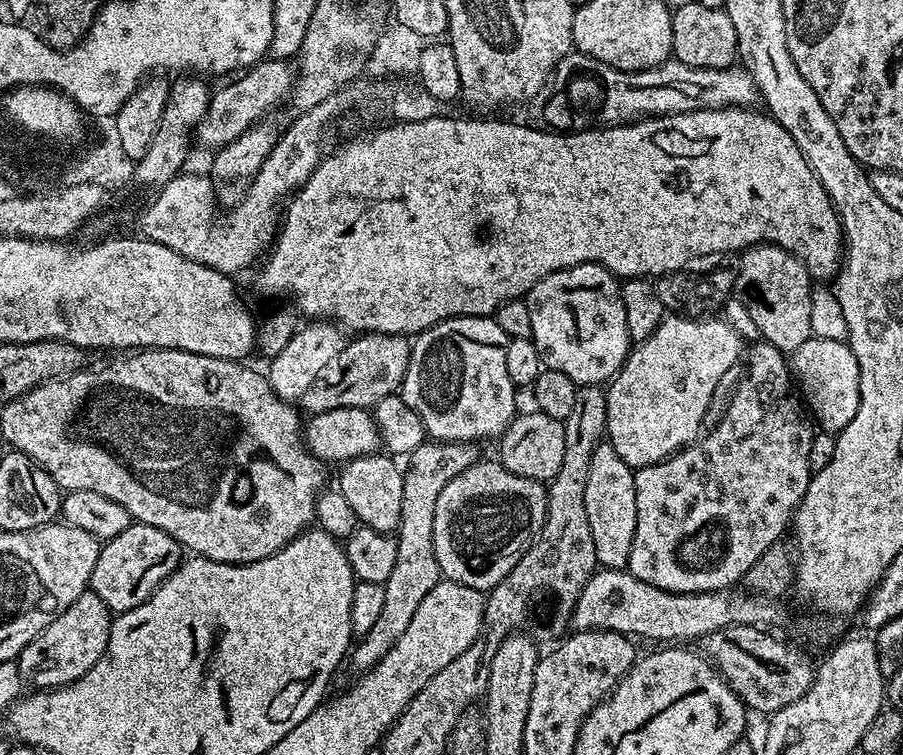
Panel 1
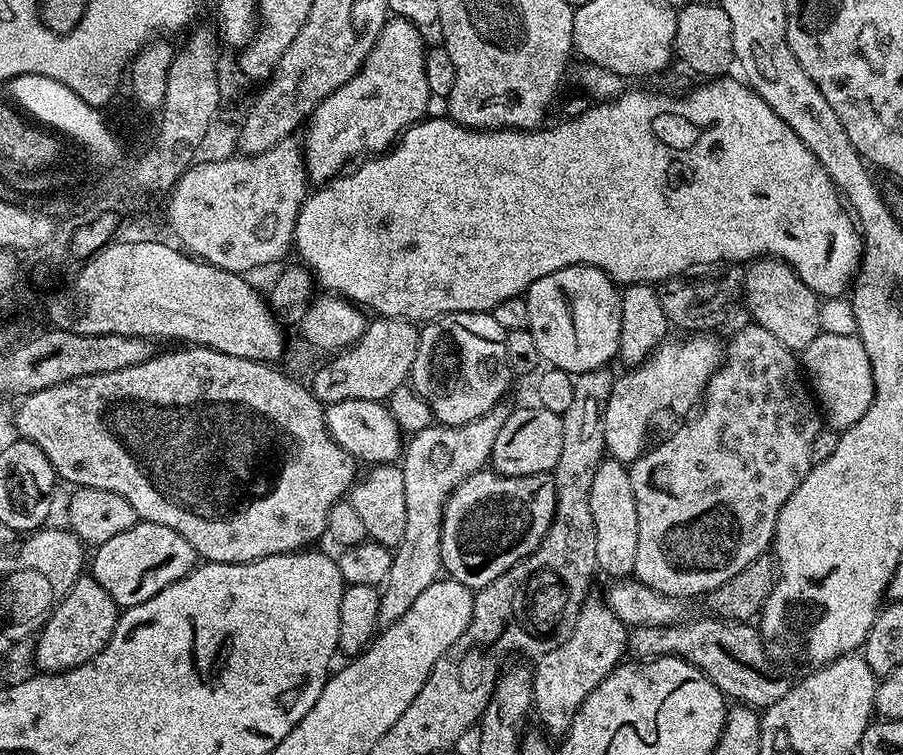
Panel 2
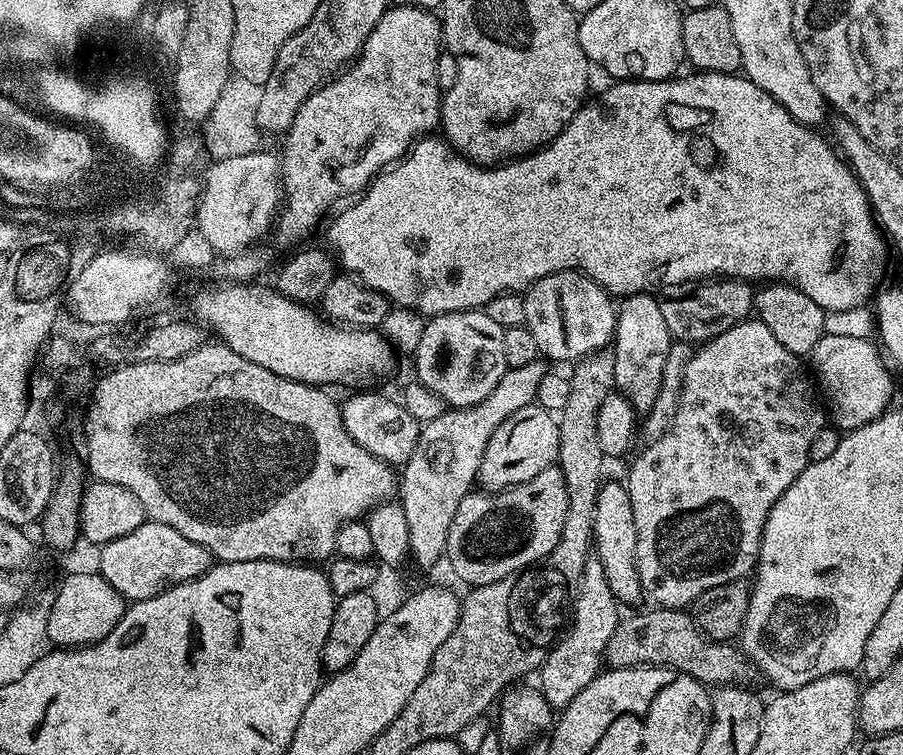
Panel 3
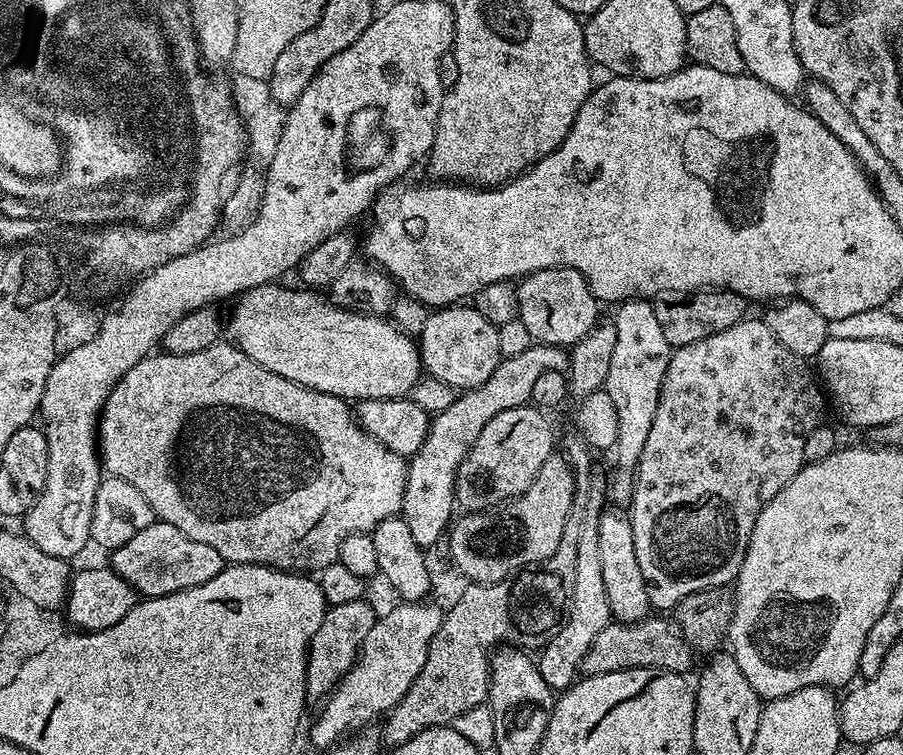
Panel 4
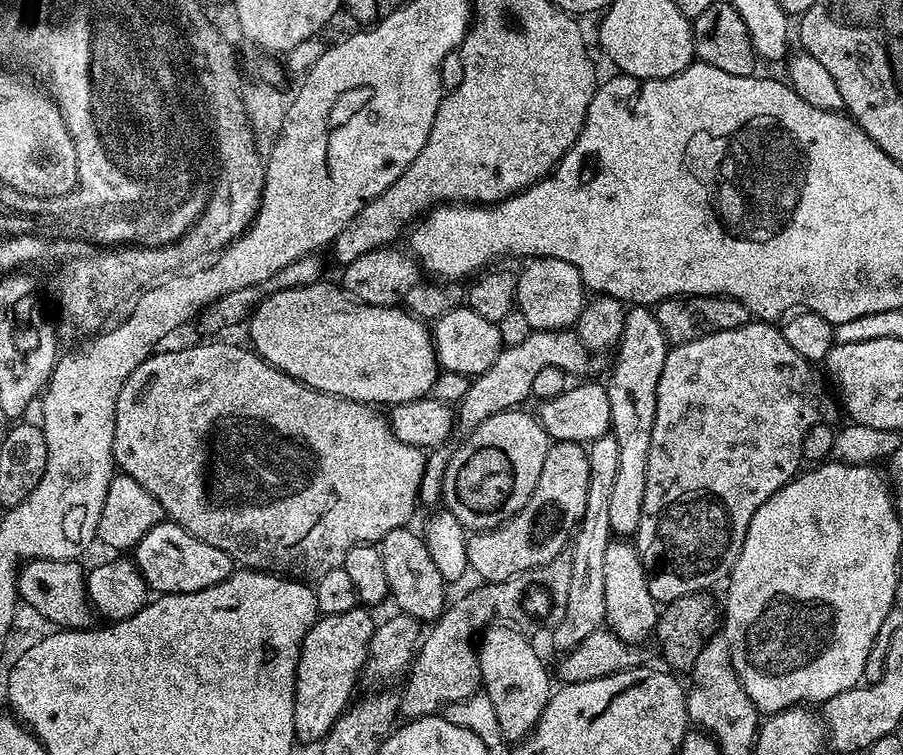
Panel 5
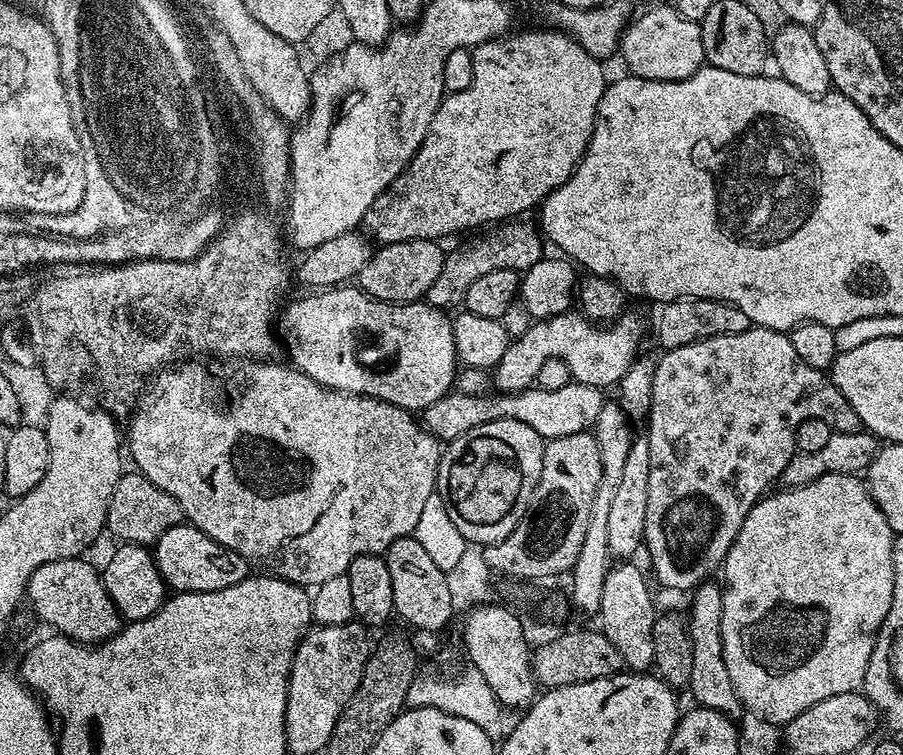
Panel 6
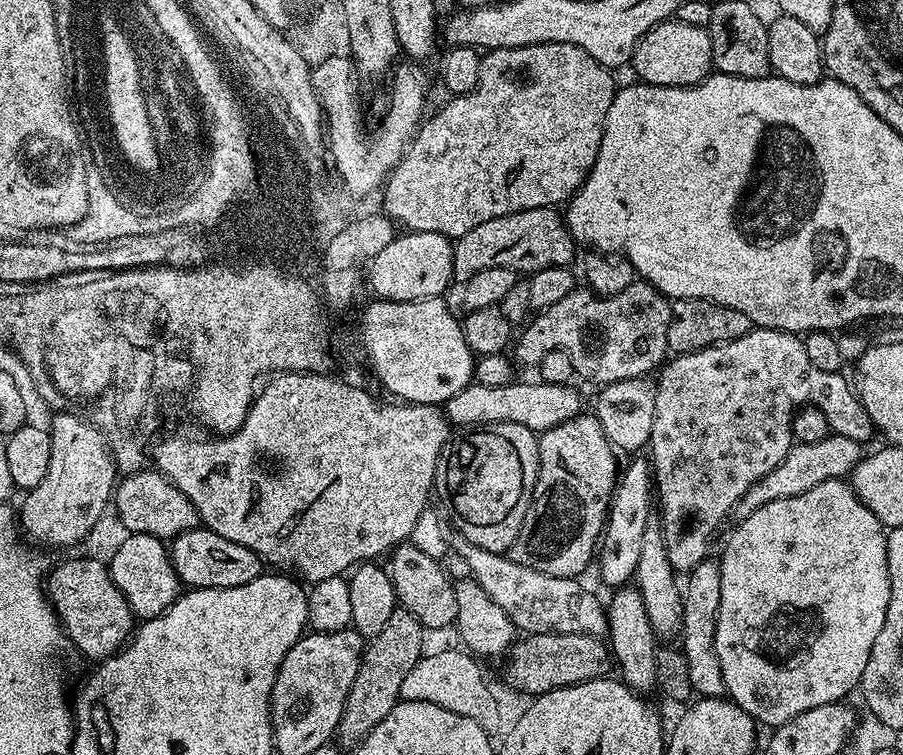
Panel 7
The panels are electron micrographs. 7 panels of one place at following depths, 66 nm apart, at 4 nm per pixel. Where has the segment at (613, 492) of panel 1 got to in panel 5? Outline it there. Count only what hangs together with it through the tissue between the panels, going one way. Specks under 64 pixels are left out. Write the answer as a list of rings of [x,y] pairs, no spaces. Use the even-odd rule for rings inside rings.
[[[612,538],[606,546],[606,566],[603,567],[603,593],[606,596],[604,624],[613,632],[631,644],[643,645],[644,639],[653,635],[658,615],[658,603],[650,594],[647,586],[648,574],[635,543],[624,538]]]

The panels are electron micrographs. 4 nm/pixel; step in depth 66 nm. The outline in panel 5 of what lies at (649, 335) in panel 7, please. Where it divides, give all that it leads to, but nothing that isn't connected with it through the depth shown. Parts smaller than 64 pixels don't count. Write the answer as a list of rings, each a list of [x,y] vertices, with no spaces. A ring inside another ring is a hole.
[[[532,331],[526,342],[509,348],[501,347],[498,358],[481,376],[475,377],[469,383],[466,394],[458,405],[458,424],[464,430],[477,428],[486,418],[499,412],[516,410],[521,407],[524,399],[532,396],[534,378],[545,366],[558,366],[563,372],[576,378],[584,378],[588,372],[590,353],[580,341],[575,331],[537,332]],[[576,375],[576,376],[575,376]]]

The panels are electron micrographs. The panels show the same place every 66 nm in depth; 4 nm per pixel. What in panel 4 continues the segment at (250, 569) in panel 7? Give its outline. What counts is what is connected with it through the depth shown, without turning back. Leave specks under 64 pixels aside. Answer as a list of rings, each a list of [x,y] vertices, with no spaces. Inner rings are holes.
[[[153,522],[146,530],[138,530],[126,546],[111,549],[110,567],[117,572],[141,597],[165,596],[178,590],[186,590],[190,586],[202,586],[202,582],[210,582],[226,567],[226,561],[214,546],[206,546],[203,542],[194,542],[194,538],[186,538],[182,530],[163,522]]]

